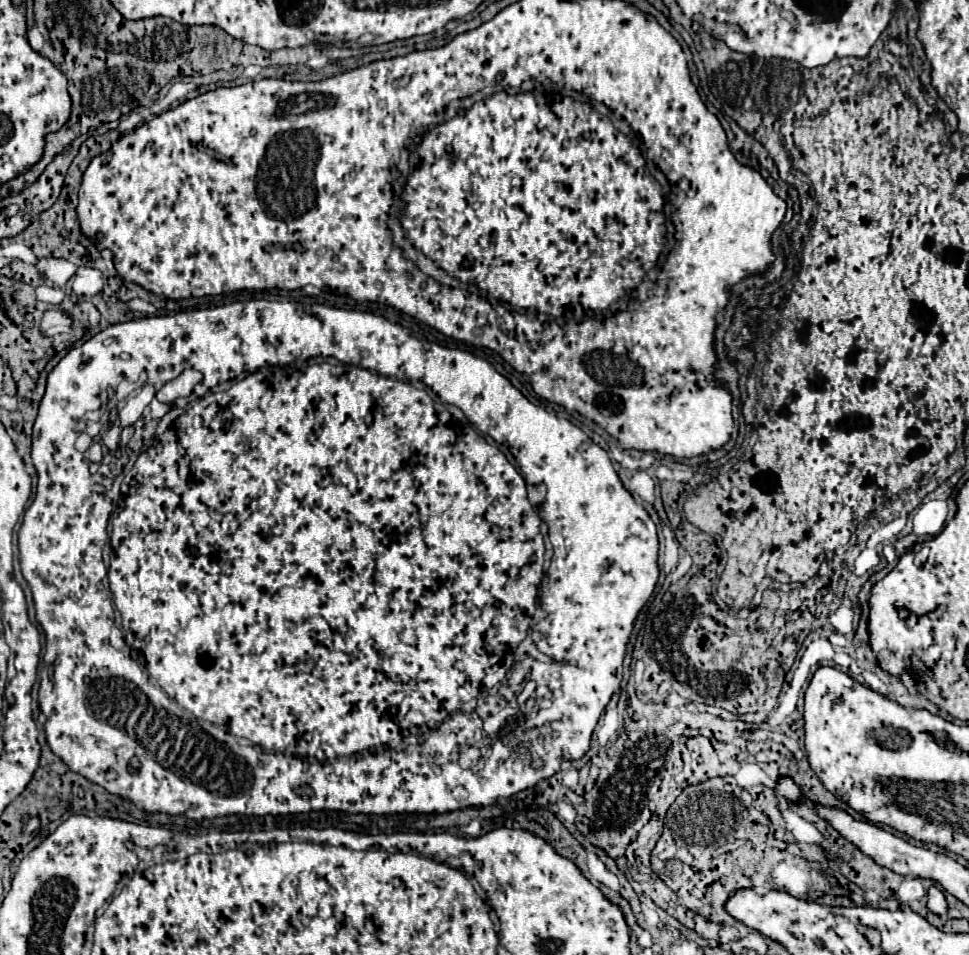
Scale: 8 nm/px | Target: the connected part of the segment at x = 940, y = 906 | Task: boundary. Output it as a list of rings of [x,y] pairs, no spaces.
[[[931,886],[931,888],[927,890],[927,896],[929,896],[927,908],[929,908],[933,914],[937,914],[937,916],[945,916],[945,914],[947,914],[947,910],[949,910],[947,900],[945,900],[945,894],[943,894],[939,888]]]

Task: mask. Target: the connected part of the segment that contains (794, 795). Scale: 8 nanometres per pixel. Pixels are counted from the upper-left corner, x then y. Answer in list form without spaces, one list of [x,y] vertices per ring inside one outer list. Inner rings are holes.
[[[781,778],[775,786],[775,792],[787,800],[801,800],[801,790],[791,778]]]

